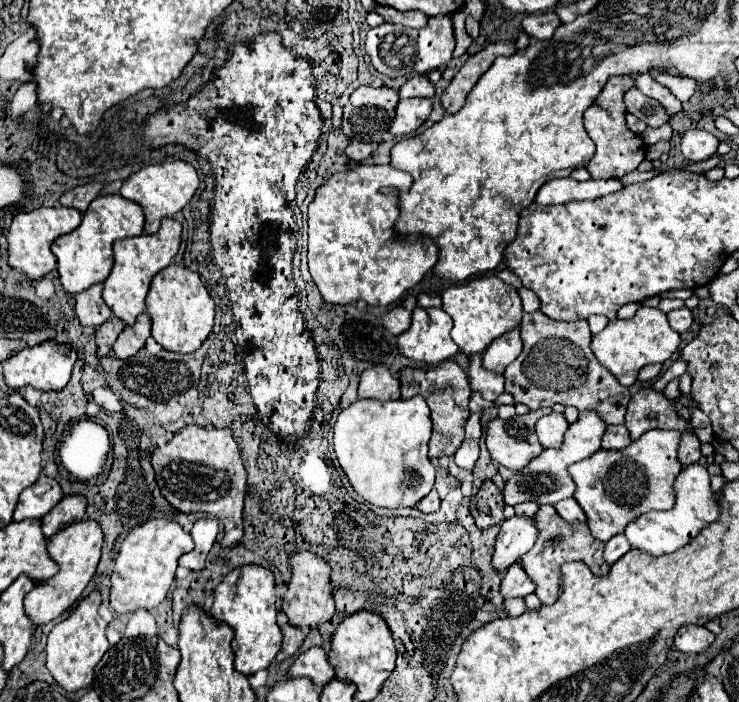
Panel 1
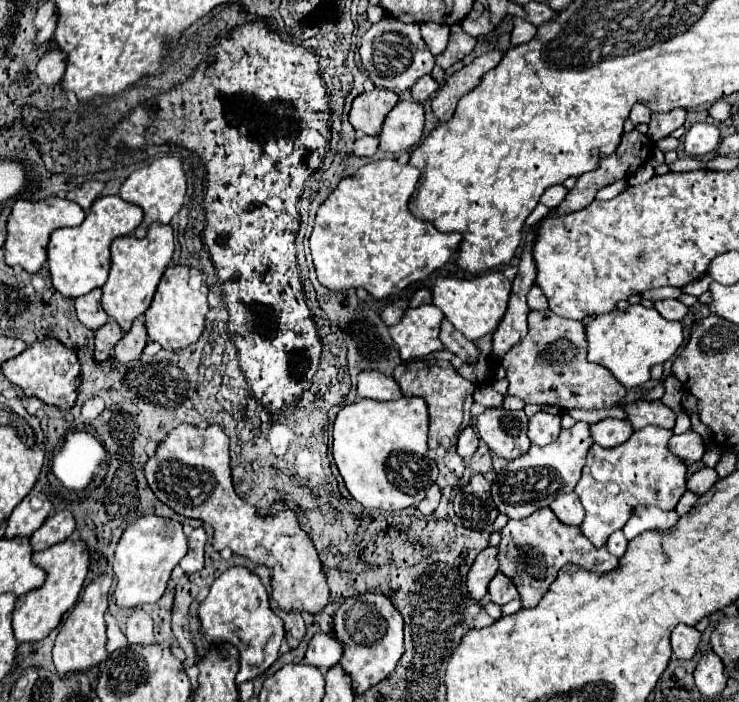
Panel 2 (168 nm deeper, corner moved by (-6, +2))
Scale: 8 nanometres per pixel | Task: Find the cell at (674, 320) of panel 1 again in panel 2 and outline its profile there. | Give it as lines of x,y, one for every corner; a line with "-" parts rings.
659,300
653,304
653,308
667,320
681,320
687,314
687,306
679,300

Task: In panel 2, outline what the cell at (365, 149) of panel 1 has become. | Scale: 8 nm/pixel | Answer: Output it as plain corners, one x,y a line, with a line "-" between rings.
359,136
353,142
353,154
355,156
373,156
377,152
377,136

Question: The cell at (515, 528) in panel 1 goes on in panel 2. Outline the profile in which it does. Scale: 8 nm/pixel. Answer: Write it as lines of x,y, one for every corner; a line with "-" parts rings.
485,548
475,558
475,562
467,574
467,580
465,580
465,588
475,602
479,602
487,594
487,582
491,582
491,578
495,574
497,574
495,548

